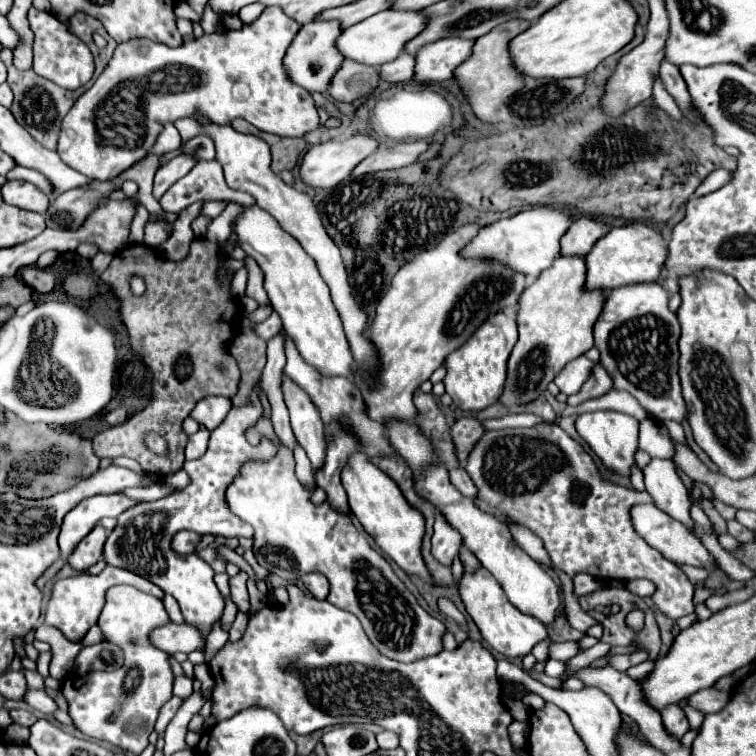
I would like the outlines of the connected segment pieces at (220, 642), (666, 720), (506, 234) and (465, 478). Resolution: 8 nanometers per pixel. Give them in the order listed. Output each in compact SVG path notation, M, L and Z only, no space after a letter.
M217 621L206 638L205 662L209 663L210 660L216 655L216 653L223 647L228 640L228 632L222 629L221 622Z
M678 705L666 707L662 711L662 723L664 723L668 735L674 735L674 739L682 739L682 735L688 731L688 719Z
M534 207L526 209L514 217L500 219L492 225L486 225L478 231L478 235L460 251L464 259L492 259L504 263L512 271L520 271L526 277L538 277L544 269L552 265L560 251L560 237L568 231L572 219L568 211L550 209L550 207Z
M452 469L450 471L450 481L454 483L454 487L458 489L458 491L462 491L466 497L474 497L476 495L476 487L474 487L474 483L472 483L472 479L470 479L470 475L464 471L464 469Z

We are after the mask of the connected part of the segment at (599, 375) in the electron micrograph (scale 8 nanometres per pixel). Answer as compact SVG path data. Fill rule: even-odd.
M596 363L592 373L590 373L590 379L582 385L582 389L576 395L568 397L568 405L578 405L578 403L582 403L586 399L600 397L600 395L608 393L612 387L614 387L612 377L606 375L606 371L604 371L604 367L600 367L600 363Z

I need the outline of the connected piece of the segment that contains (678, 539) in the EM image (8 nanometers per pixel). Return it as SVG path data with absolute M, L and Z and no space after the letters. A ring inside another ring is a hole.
M638 503L630 511L630 519L632 519L632 525L638 531L638 535L644 537L644 541L648 545L658 549L668 561L688 563L688 565L694 565L694 567L708 567L708 565L714 563L714 557L704 549L700 539L696 535L692 535L682 523L678 523L676 519L672 519L664 511L660 511L656 505L652 505L652 503Z

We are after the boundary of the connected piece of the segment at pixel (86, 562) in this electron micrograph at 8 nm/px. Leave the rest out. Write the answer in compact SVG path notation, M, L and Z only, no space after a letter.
M98 523L94 527L94 531L90 535L86 535L80 545L74 549L74 553L68 557L68 563L76 569L76 571L86 571L88 567L92 567L94 563L98 563L98 559L102 557L104 551L104 527Z

